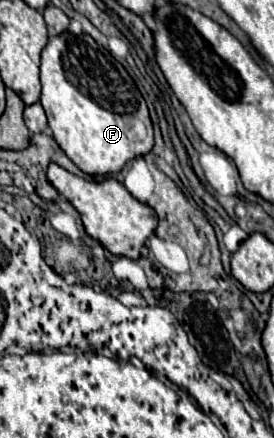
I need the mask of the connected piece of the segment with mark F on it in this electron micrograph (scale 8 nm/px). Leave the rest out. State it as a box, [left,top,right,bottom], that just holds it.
[40,32,154,174]

